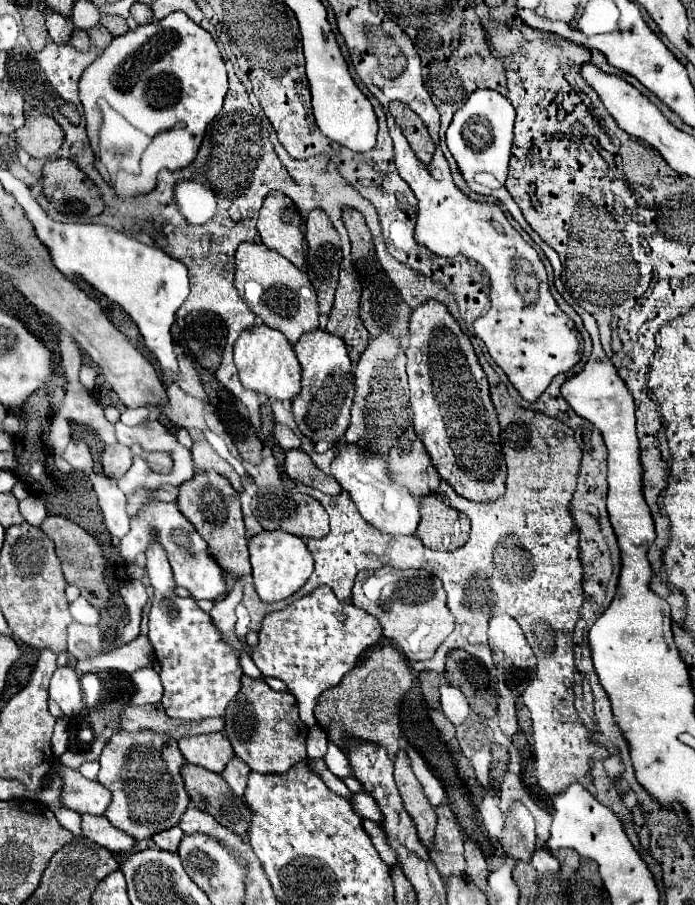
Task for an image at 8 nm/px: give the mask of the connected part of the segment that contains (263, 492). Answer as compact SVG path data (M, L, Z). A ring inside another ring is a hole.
M258 487L256 495L252 497L252 513L258 519L258 523L268 529L268 531L288 531L298 537L314 537L320 539L330 531L328 525L328 513L324 507L310 495L302 495L296 491L280 491L280 489L268 489L268 487Z

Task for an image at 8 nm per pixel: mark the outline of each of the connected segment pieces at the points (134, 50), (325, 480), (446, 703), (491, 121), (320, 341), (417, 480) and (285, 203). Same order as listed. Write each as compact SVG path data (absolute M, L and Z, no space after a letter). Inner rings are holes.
M174 11L158 23L138 25L136 29L114 37L96 61L84 69L78 87L84 105L86 133L96 155L100 153L98 131L102 125L98 99L106 99L114 109L122 109L120 113L128 113L134 101L146 101L148 91L152 91L152 101L176 103L176 123L184 123L190 129L192 155L196 157L206 125L222 109L228 91L228 77L212 35L196 25L186 13Z
M294 449L292 459L286 459L284 467L286 467L288 477L294 479L294 481L300 481L300 483L304 483L308 487L314 487L314 489L318 489L322 493L328 493L328 495L340 495L342 493L340 483L334 477L320 471L314 465L314 461L302 449Z
M440 685L440 703L442 703L444 715L454 725L460 725L468 717L468 713L470 713L466 697L462 695L460 689L456 689L452 685Z
M476 89L470 99L454 113L454 119L446 131L446 143L452 157L458 163L458 169L466 181L466 185L480 195L492 195L500 203L506 205L510 215L520 223L520 227L536 239L534 229L526 223L520 207L514 203L510 193L504 187L506 173L508 173L508 159L514 139L514 109L506 97L492 89Z
M308 331L294 345L302 367L302 389L292 399L292 413L298 423L300 433L308 437L318 453L336 447L344 439L348 421L350 421L350 405L354 397L354 373L352 363L348 359L348 349L344 341L328 331Z
M414 427L400 431L400 443L394 443L392 451L388 451L388 467L394 471L396 483L408 487L416 499L436 493L440 485L440 475Z
M272 191L266 195L258 215L258 233L268 249L278 251L296 267L304 265L302 217L284 193Z

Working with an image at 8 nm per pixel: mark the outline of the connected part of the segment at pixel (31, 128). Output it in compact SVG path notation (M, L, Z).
M40 111L28 113L24 127L16 131L16 137L20 147L34 159L54 157L64 143L62 127L54 121L54 117Z

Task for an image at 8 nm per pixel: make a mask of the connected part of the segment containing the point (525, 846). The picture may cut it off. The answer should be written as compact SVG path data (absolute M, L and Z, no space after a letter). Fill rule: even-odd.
M512 803L506 819L504 829L500 835L500 845L506 855L512 859L530 861L532 851L536 849L536 835L534 835L534 817L522 803Z

